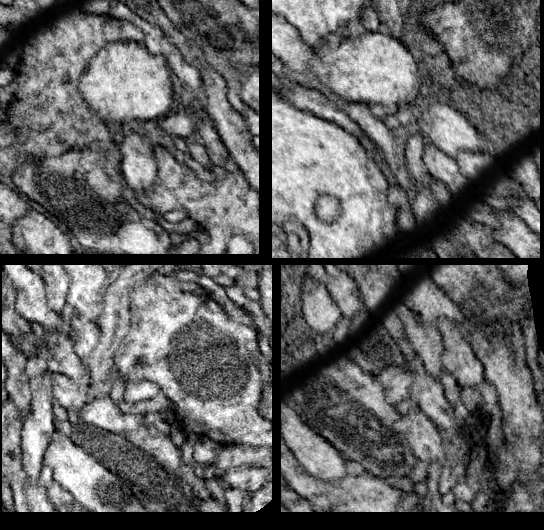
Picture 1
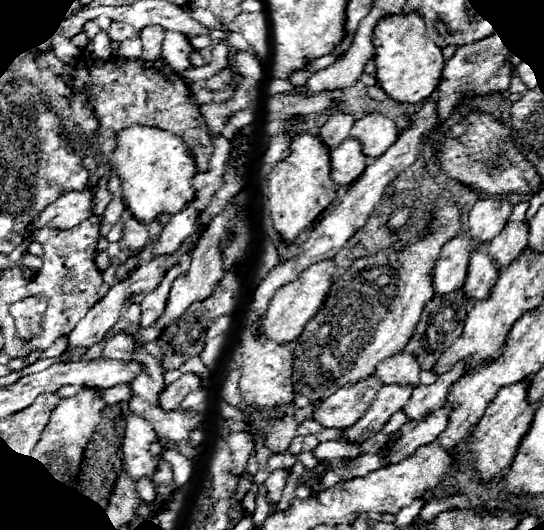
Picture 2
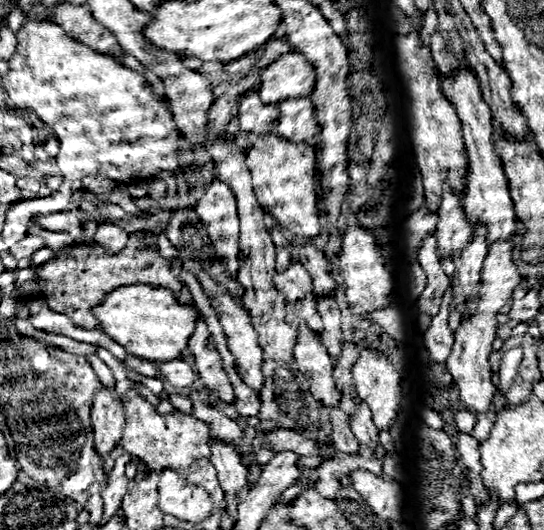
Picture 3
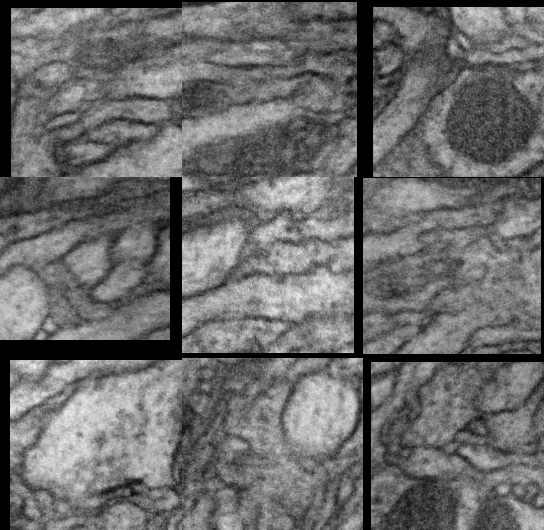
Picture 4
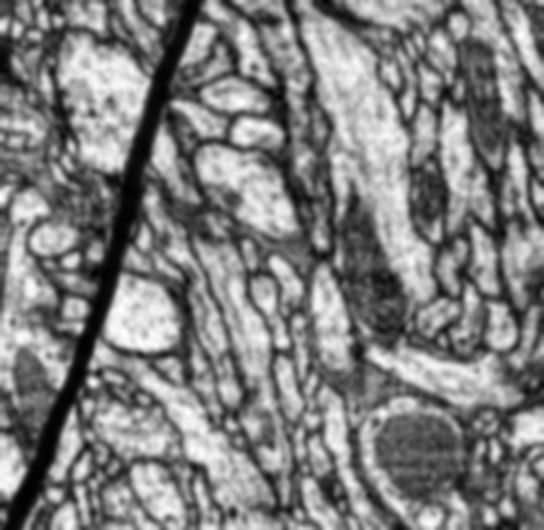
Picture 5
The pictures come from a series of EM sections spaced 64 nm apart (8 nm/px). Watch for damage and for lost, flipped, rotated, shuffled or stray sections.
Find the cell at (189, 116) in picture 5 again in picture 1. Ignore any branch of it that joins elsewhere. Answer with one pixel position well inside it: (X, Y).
(438, 163)

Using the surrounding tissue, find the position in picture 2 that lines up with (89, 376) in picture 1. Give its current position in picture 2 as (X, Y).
(171, 408)

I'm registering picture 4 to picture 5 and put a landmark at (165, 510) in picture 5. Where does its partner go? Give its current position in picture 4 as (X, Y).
(523, 379)

